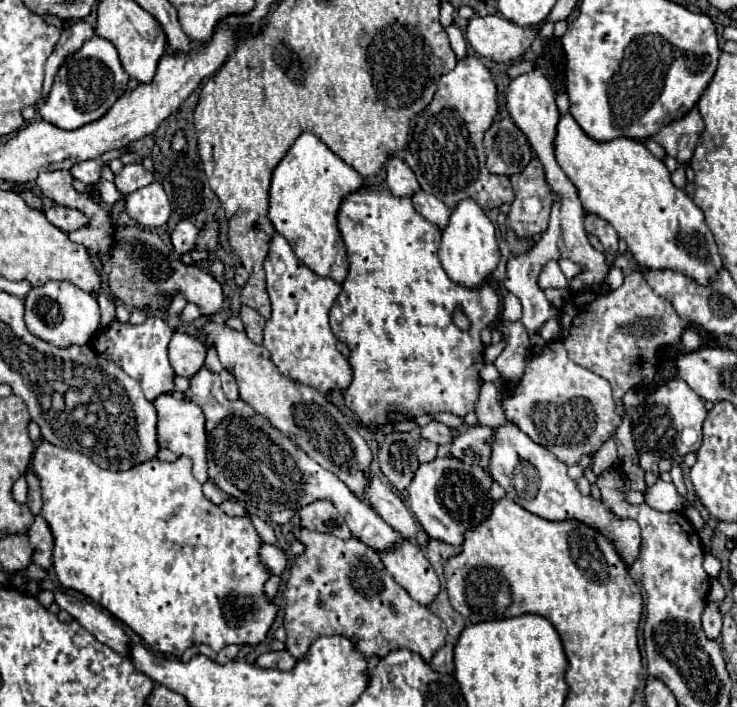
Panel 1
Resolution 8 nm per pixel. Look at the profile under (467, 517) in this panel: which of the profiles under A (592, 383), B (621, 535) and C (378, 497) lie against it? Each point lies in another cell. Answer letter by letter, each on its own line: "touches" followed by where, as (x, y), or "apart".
A: apart
B: touches (490, 474)
C: touches (410, 510)

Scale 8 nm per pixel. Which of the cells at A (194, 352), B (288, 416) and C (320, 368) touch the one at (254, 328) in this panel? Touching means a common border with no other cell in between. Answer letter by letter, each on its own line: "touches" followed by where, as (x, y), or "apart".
A: apart
B: touches (251, 339)
C: touches (263, 331)

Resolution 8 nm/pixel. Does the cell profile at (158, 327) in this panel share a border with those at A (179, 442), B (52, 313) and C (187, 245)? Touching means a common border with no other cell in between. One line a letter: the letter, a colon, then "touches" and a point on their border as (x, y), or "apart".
A: touches (159, 395)
B: touches (93, 337)
C: apart

